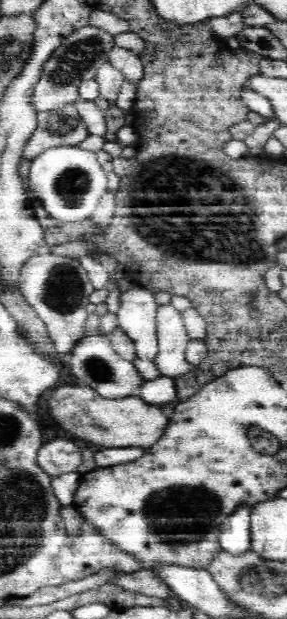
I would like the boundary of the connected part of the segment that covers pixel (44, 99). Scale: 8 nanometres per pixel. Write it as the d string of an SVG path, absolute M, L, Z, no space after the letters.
M84 27L74 31L61 47L55 50L53 57L46 63L37 85L34 87L32 99L36 113L60 109L63 105L80 99L79 87L83 81L95 79L98 69L109 62L108 53L115 47L115 36L98 27Z

